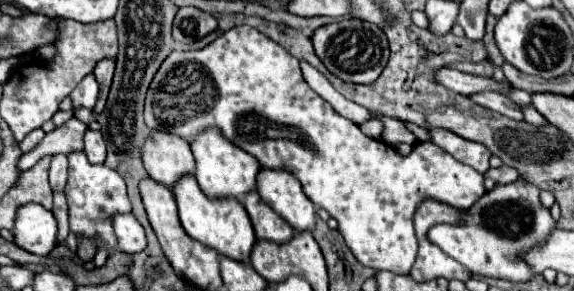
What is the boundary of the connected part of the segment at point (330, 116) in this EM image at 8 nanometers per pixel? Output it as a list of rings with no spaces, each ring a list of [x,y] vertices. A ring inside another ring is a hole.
[[[236,26],[202,50],[174,50],[150,82],[144,120],[150,130],[168,130],[184,140],[196,138],[196,132],[218,128],[232,144],[256,156],[262,168],[292,174],[300,180],[304,194],[338,220],[340,234],[356,260],[374,270],[410,274],[418,252],[412,218],[422,200],[432,198],[458,210],[466,210],[486,192],[482,176],[476,170],[456,162],[436,144],[416,142],[412,152],[402,156],[394,146],[362,134],[354,122],[340,116],[306,84],[298,60],[288,54],[284,46],[266,38],[266,34],[260,34],[252,26]]]

